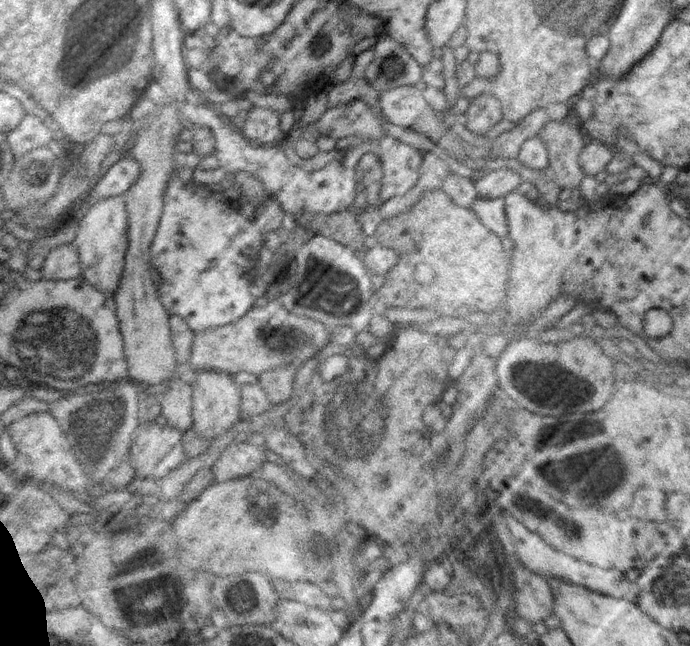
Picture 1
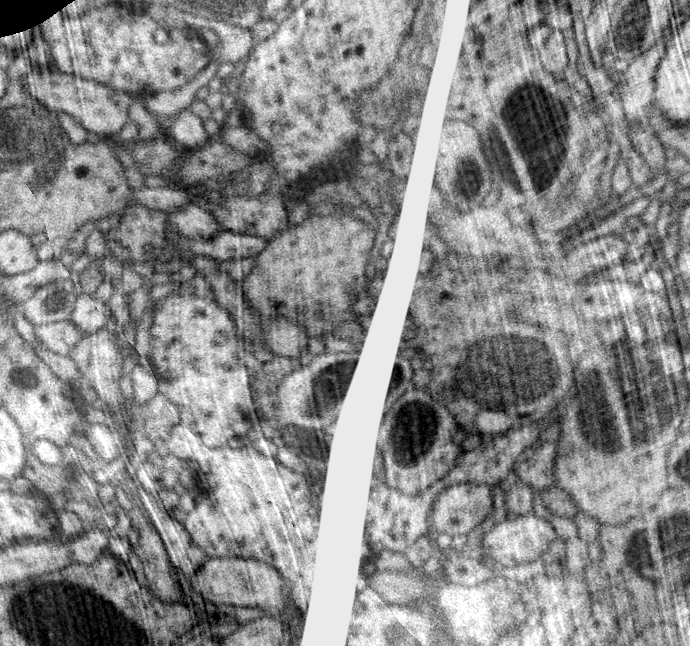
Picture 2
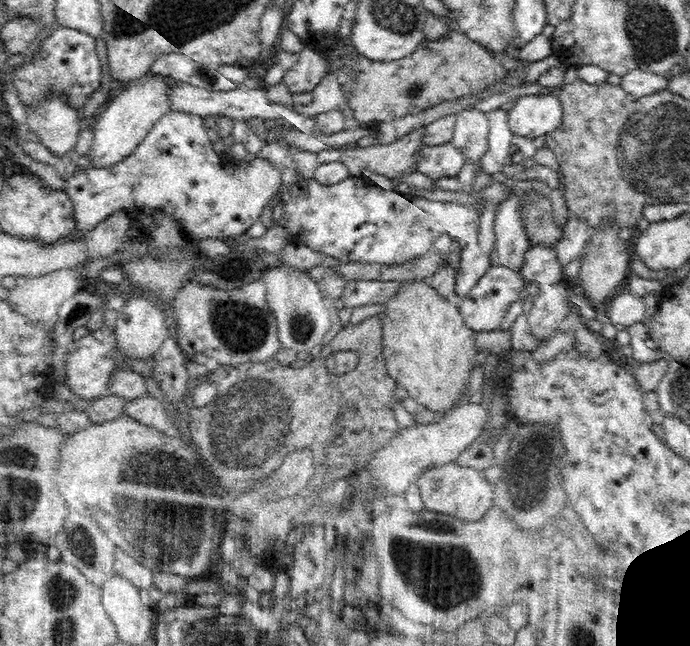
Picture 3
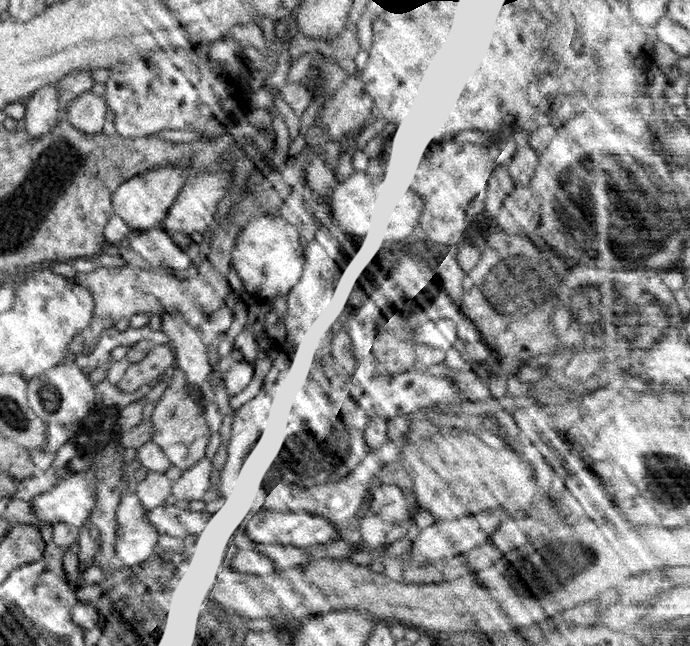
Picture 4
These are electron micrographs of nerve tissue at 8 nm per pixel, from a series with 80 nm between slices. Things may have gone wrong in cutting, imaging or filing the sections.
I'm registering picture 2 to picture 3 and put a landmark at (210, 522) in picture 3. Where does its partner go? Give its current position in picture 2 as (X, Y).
(622, 355)

